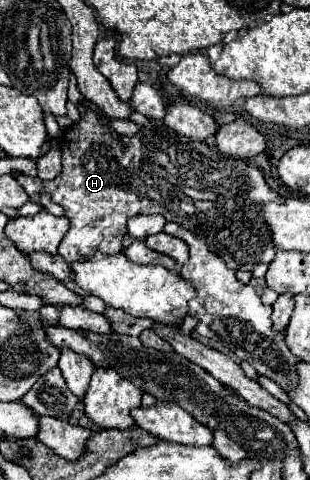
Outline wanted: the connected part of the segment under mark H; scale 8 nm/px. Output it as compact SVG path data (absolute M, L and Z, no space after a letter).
M94 111L80 113L80 121L74 123L62 141L62 173L54 181L40 181L28 175L20 175L18 183L26 189L28 195L46 191L54 203L64 207L64 215L70 219L70 231L62 239L58 247L58 255L66 259L66 263L90 259L92 253L102 251L106 255L114 255L122 251L122 237L126 235L126 221L132 215L140 213L158 213L164 215L166 221L180 223L184 229L190 229L196 237L206 241L208 249L222 257L226 265L234 271L244 269L252 271L258 263L270 263L276 255L274 243L270 239L270 229L262 215L258 213L260 203L282 201L282 197L268 187L262 177L262 171L248 165L242 159L226 157L218 153L216 145L210 141L194 141L184 135L174 133L164 123L152 121L154 127L142 127L138 135L124 137L122 141L114 141L114 137L106 131L106 125Z

